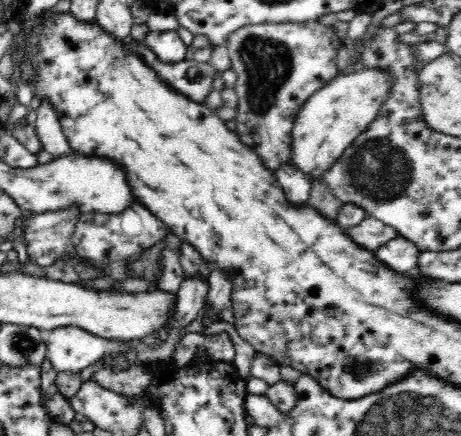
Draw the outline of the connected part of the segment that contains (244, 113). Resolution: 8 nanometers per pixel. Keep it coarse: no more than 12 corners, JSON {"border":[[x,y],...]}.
{"border":[[316,20],[244,26],[226,46],[235,133],[270,173],[340,73]]}

